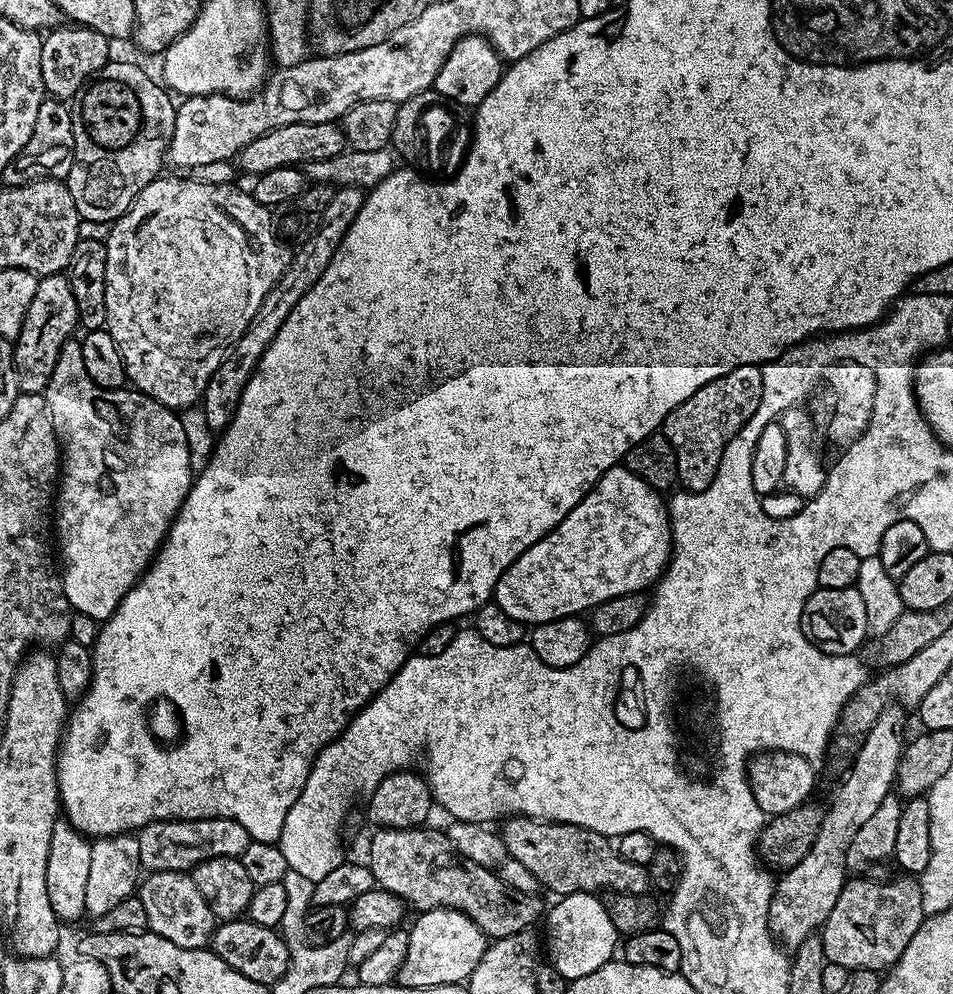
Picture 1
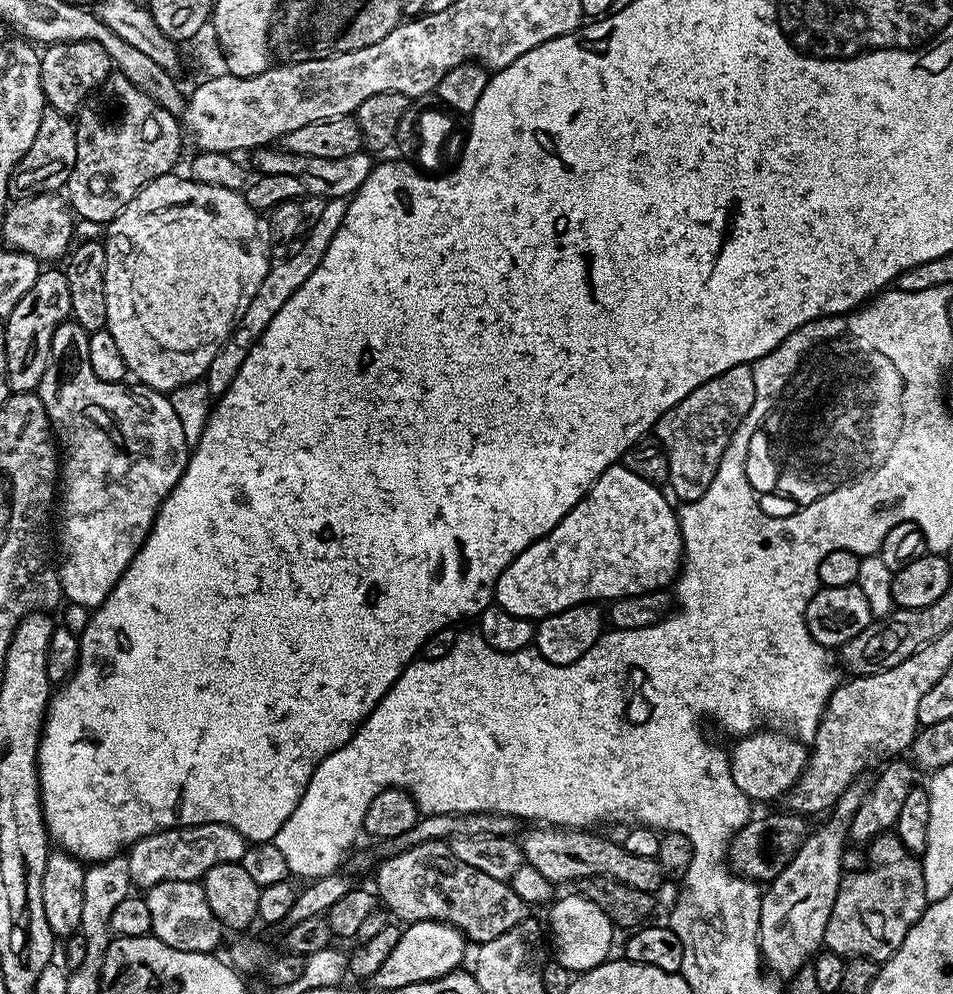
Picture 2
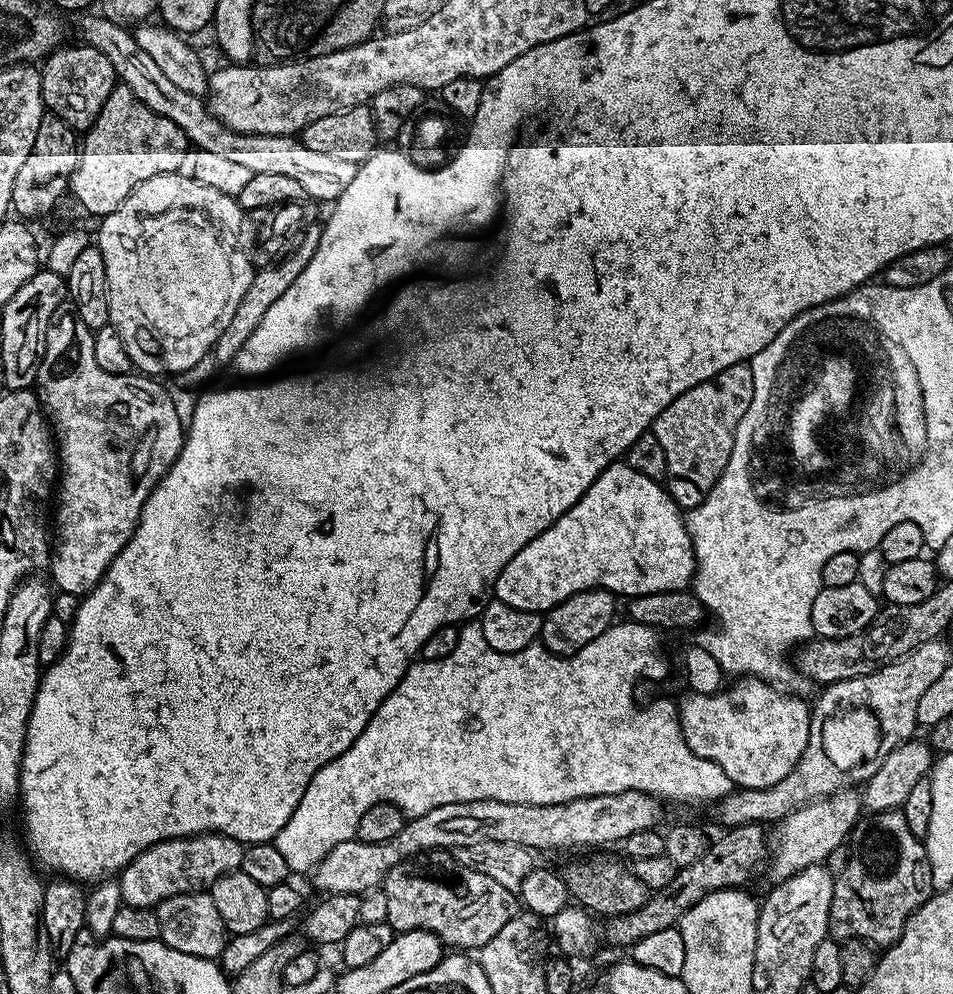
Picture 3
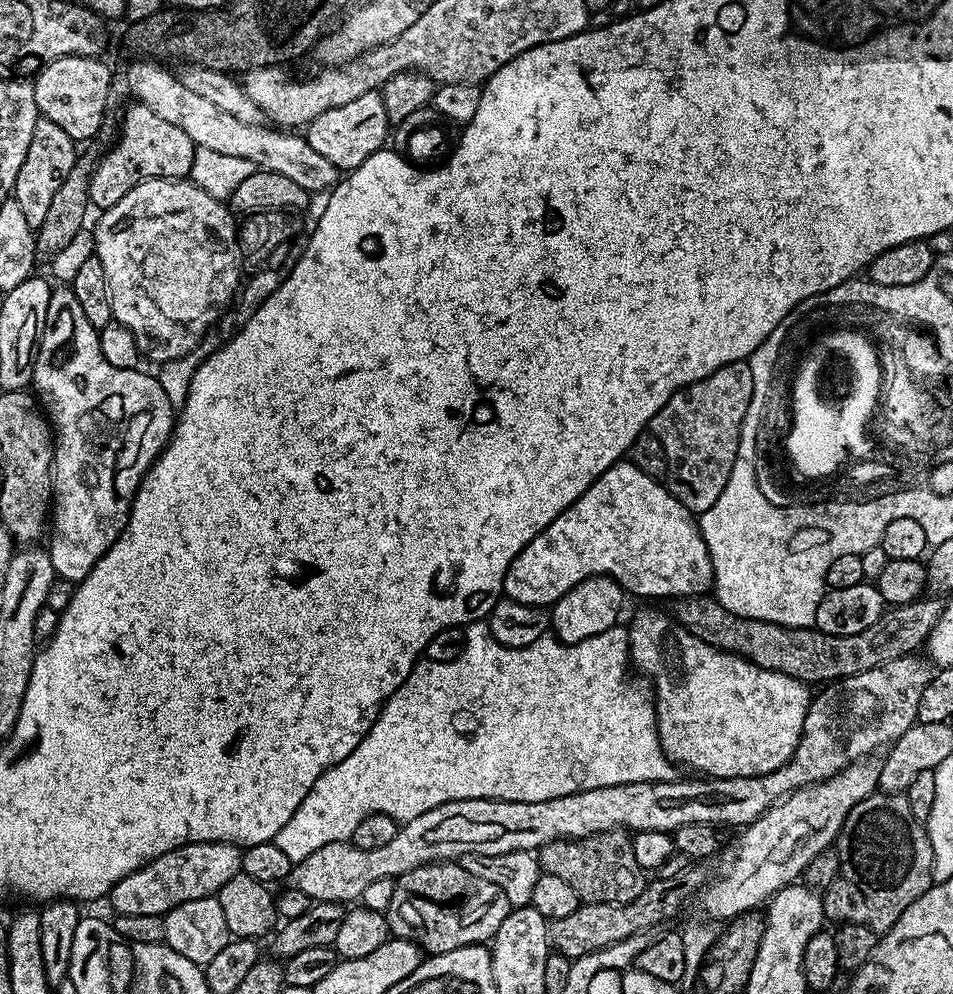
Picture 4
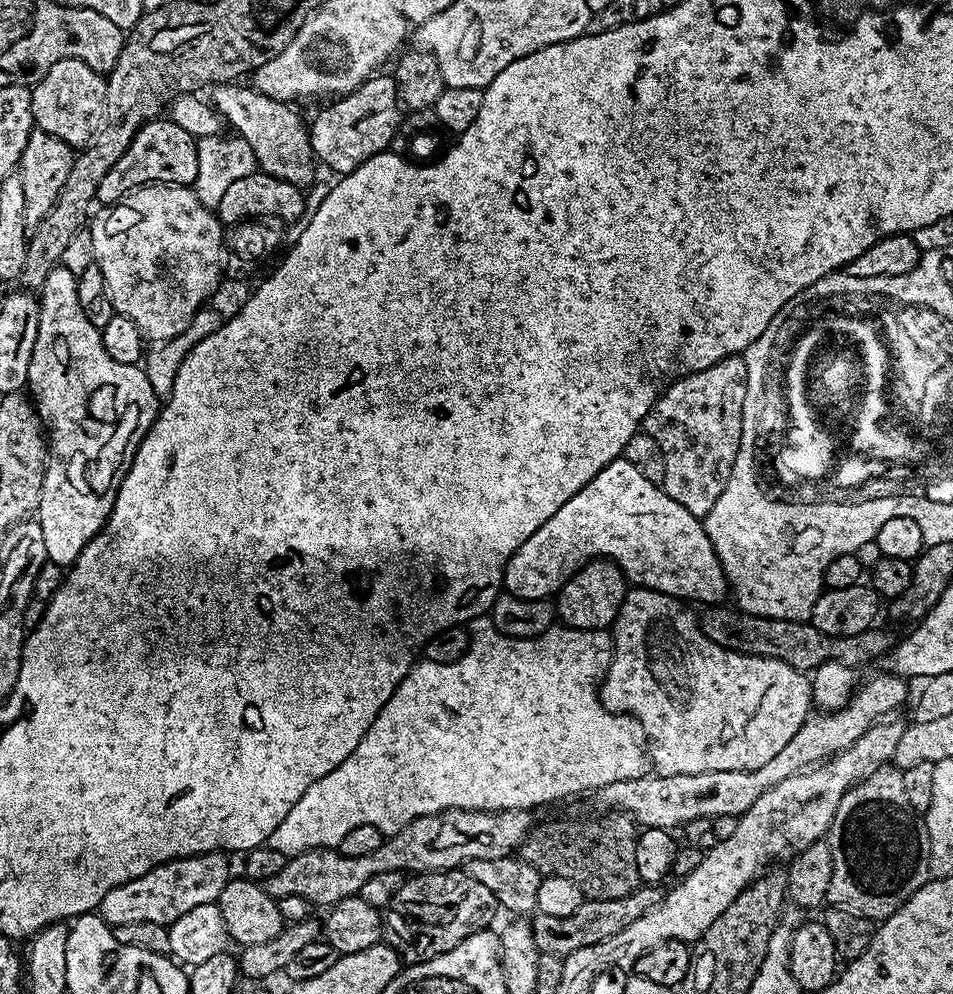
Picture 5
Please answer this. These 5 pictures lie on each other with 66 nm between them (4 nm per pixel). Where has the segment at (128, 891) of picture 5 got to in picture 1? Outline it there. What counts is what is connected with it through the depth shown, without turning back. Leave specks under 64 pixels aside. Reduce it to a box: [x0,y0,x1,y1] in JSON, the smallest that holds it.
[136,818,249,872]

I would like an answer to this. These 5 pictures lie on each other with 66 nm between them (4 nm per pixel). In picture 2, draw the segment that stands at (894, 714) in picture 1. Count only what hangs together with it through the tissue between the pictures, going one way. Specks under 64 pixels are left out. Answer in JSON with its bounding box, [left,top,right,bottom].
[760,783,866,977]

